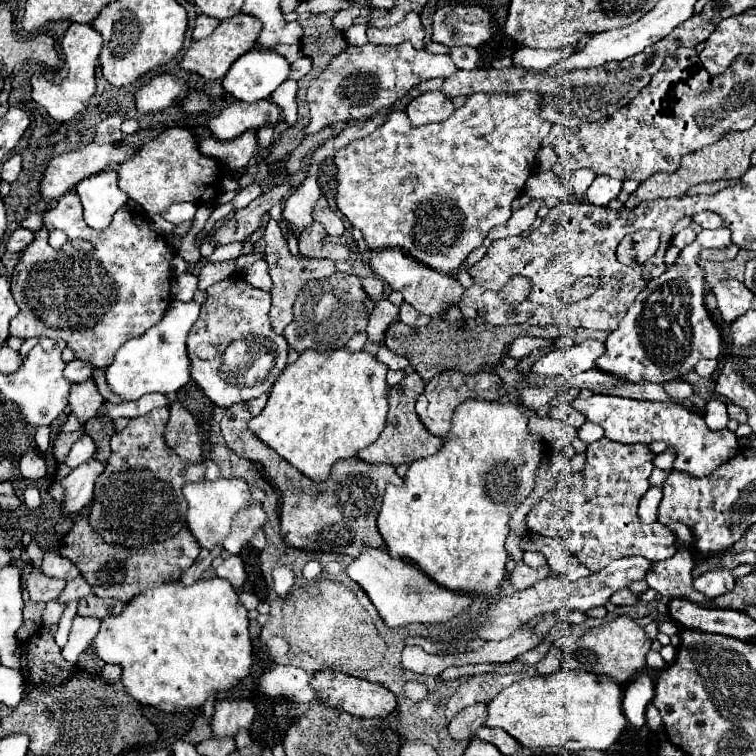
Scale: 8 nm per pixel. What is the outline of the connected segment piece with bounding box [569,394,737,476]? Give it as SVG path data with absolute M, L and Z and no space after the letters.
M595 394L589 400L573 398L569 404L585 414L589 422L599 424L609 440L623 444L651 444L655 440L663 440L669 448L675 450L673 468L681 472L705 476L737 454L737 436L731 430L711 430L701 414L687 410L677 402L639 402L633 398L627 400L619 396Z

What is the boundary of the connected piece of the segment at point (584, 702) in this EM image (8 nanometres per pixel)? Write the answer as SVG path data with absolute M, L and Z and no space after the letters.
M559 670L551 676L533 676L515 682L513 686L501 690L497 698L489 702L489 714L485 720L487 728L503 728L509 732L521 746L527 748L563 748L563 750L609 750L621 736L627 726L623 714L623 690L615 684L613 678L591 674L585 670Z

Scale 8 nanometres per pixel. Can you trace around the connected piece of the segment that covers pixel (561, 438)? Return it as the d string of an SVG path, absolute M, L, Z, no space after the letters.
M529 414L531 418L531 432L541 434L555 450L563 450L573 442L573 436L577 436L577 430L569 424L563 424L559 420L551 418L539 418L537 414Z

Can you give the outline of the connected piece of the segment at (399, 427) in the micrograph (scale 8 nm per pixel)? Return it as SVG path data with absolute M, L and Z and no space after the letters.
M407 374L397 386L393 386L389 390L389 414L387 414L387 424L381 432L381 436L375 440L375 444L369 444L367 448L357 452L357 458L363 462L373 462L373 464L411 464L419 458L427 458L433 456L441 450L443 446L443 438L433 436L429 430L425 430L425 426L419 422L417 412L415 412L415 400L419 398L419 394L423 392L425 382L421 380L421 376L415 374Z

